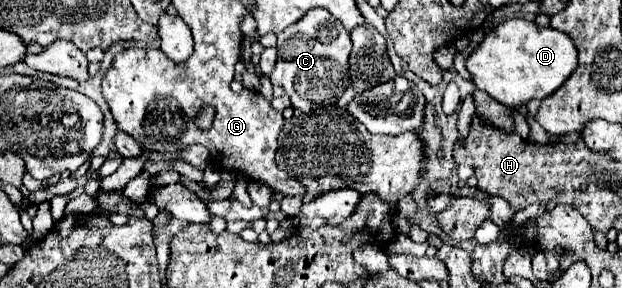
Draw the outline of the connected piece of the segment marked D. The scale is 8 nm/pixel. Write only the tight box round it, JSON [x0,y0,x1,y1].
[467,18,577,106]

